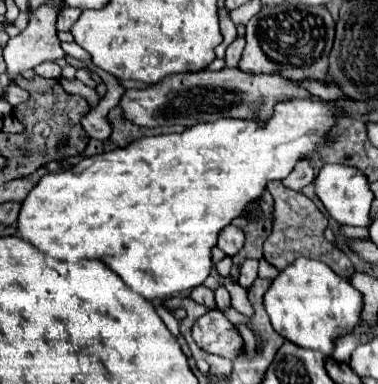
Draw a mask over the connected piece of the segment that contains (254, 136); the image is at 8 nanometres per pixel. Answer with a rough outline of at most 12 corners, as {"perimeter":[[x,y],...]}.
{"perimeter":[[334,111],[198,123],[48,173],[18,237],[144,299],[216,237]]}

